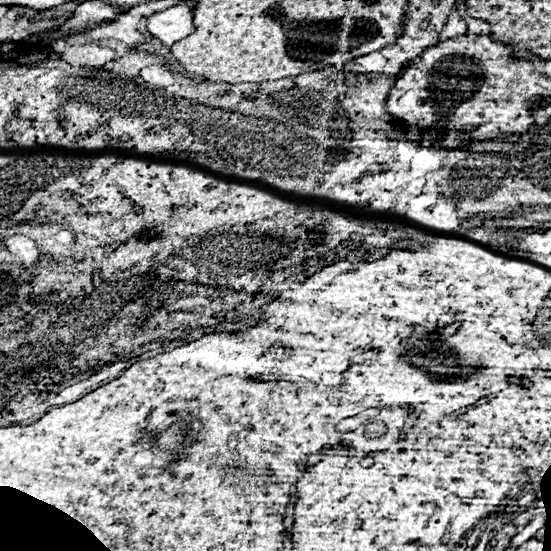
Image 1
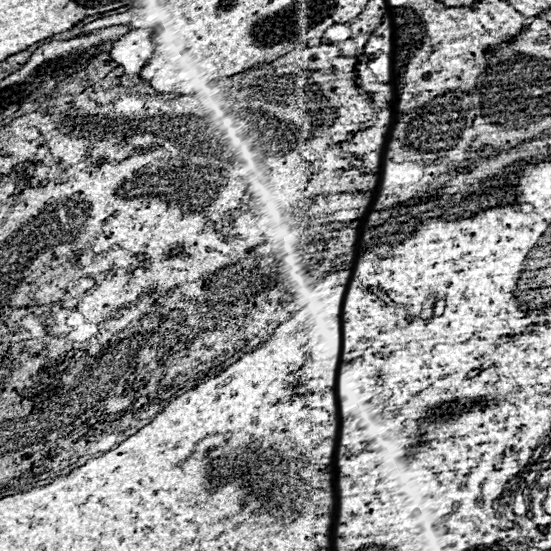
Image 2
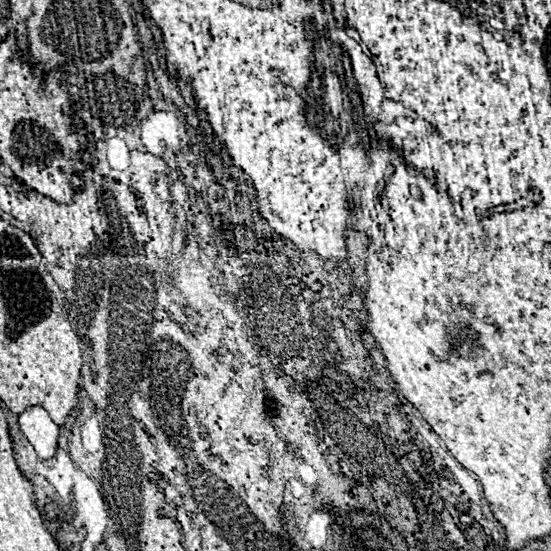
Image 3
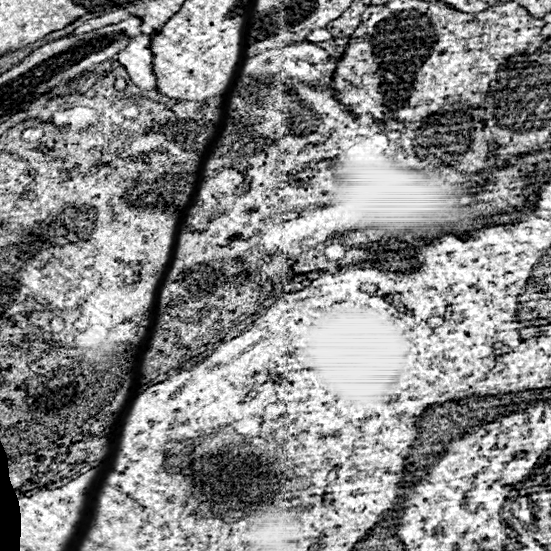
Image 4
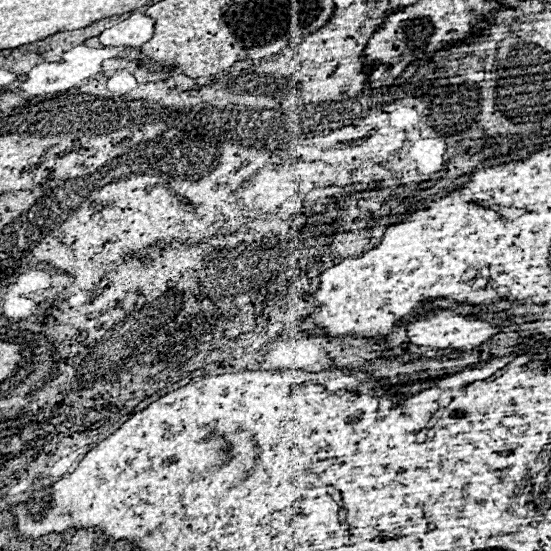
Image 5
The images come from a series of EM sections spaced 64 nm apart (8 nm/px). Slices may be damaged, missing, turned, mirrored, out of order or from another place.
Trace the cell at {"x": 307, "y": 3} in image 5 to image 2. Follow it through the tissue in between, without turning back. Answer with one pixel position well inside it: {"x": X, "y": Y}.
{"x": 219, "y": 23}

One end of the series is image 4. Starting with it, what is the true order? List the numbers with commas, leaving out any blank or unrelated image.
4, 2, 1, 3, 5

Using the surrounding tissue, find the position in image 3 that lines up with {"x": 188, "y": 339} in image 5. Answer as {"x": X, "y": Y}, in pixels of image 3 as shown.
{"x": 341, "y": 361}

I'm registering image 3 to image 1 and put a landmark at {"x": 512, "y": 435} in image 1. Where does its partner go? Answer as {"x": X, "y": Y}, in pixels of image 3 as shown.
{"x": 388, "y": 9}

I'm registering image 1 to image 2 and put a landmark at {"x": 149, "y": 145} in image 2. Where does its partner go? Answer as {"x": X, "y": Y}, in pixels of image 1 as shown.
{"x": 166, "y": 130}

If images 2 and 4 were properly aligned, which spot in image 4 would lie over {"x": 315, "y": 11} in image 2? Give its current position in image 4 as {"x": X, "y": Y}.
{"x": 296, "y": 12}

